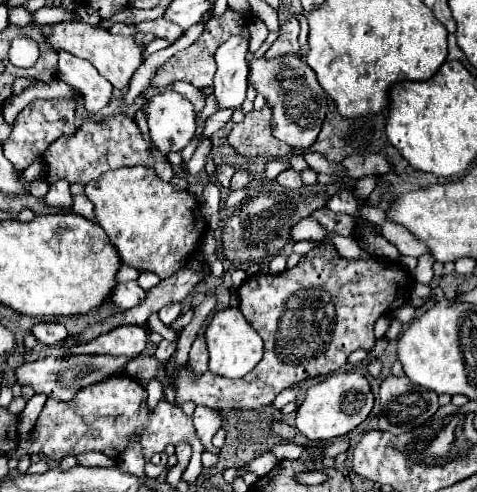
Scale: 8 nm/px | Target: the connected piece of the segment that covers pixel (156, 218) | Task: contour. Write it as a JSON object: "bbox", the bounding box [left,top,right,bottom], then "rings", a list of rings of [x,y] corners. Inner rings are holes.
{"bbox":[85,166,205,278],"rings":[[[145,166],[105,172],[101,180],[85,184],[85,196],[93,202],[95,220],[111,236],[123,264],[133,267],[138,264],[141,271],[155,272],[159,278],[169,278],[183,268],[185,256],[191,250],[189,246],[199,244],[205,232],[203,216],[195,196],[173,188],[169,182],[163,182]],[[183,244],[187,250],[181,248]]]}

